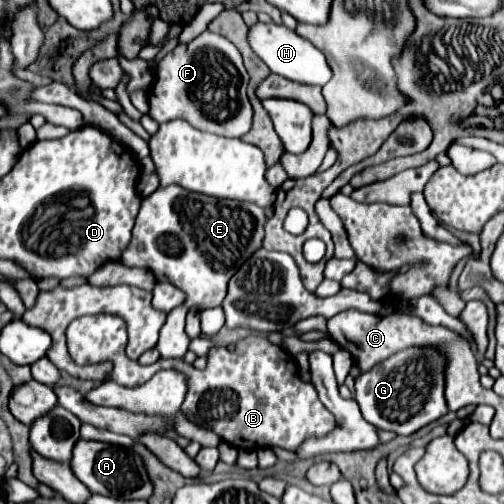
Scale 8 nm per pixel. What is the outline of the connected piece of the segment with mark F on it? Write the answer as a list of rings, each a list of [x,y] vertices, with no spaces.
[[[205,30],[187,46],[179,44],[159,62],[157,80],[149,90],[149,116],[157,124],[181,118],[203,132],[241,138],[253,126],[247,84],[249,74],[237,46],[227,38]]]

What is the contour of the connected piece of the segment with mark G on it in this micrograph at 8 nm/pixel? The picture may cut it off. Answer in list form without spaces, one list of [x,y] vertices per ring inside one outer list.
[[[411,348],[393,354],[367,374],[355,380],[355,400],[367,422],[381,430],[391,430],[401,436],[411,436],[419,428],[445,416],[447,404],[443,398],[443,366],[445,358],[431,348]]]

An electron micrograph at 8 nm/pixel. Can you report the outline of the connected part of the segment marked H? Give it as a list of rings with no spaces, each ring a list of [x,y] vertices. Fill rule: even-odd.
[[[255,24],[249,28],[249,42],[253,52],[269,66],[271,72],[299,82],[299,84],[311,84],[311,86],[325,86],[331,80],[331,66],[327,64],[327,58],[321,50],[317,50],[311,42],[301,38],[297,32],[289,30],[287,26],[277,24]]]

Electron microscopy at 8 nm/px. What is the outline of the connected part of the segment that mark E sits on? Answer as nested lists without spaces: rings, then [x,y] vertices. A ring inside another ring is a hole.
[[[181,186],[159,188],[143,200],[135,220],[133,238],[121,254],[121,262],[147,268],[159,282],[165,278],[185,292],[185,302],[167,314],[167,322],[161,328],[161,338],[157,342],[161,358],[181,358],[189,350],[191,338],[185,334],[187,312],[191,308],[203,310],[221,306],[227,296],[227,284],[239,270],[239,266],[205,266],[205,262],[245,262],[251,258],[253,252],[261,248],[265,220],[265,210],[257,204],[195,194]],[[165,234],[178,234],[180,241],[185,243],[175,244],[179,242],[177,236],[160,238]]]

